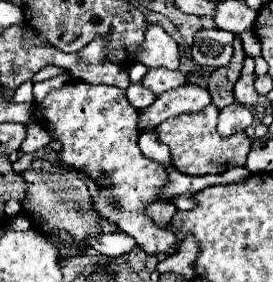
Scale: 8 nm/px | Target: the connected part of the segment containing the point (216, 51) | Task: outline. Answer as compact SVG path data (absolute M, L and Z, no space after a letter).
M199 30L193 36L193 44L191 44L191 56L199 66L207 66L207 68L221 68L225 64L229 64L231 54L233 54L233 34L225 32L225 30Z

